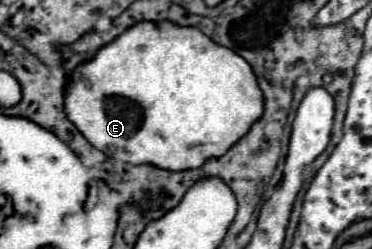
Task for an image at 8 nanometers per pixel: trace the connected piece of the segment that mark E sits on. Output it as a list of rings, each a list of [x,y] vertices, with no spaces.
[[[141,21],[139,25],[133,25],[131,29],[127,29],[127,33],[119,35],[113,43],[99,49],[95,59],[91,59],[91,61],[79,65],[79,69],[75,69],[75,73],[71,75],[71,81],[67,85],[67,93],[65,93],[65,113],[67,113],[69,121],[83,133],[83,137],[89,143],[95,149],[103,151],[111,159],[131,163],[131,165],[149,163],[149,165],[169,169],[169,171],[187,171],[187,169],[199,169],[207,159],[223,157],[231,149],[231,145],[235,145],[243,135],[247,135],[251,125],[255,121],[259,121],[263,115],[263,93],[257,85],[257,77],[255,77],[251,65],[241,55],[237,55],[233,49],[213,43],[207,35],[203,35],[195,27],[179,27],[171,21],[159,21],[159,23]]]

